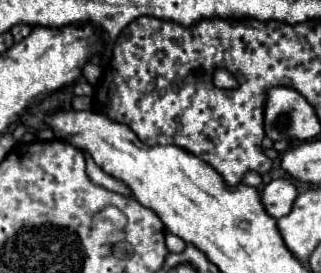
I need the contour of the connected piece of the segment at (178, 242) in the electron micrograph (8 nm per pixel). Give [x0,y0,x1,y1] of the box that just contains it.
[165,233,185,253]

